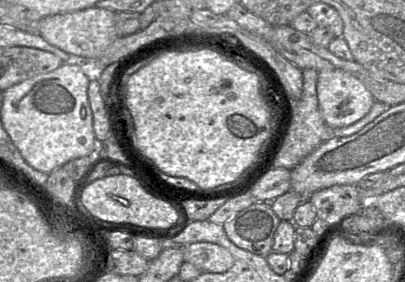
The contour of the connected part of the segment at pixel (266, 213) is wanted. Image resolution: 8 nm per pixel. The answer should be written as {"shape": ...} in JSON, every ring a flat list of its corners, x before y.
{"shape":[[256,202,226,221,223,228,237,247,266,257,272,252,280,221,270,202]]}

